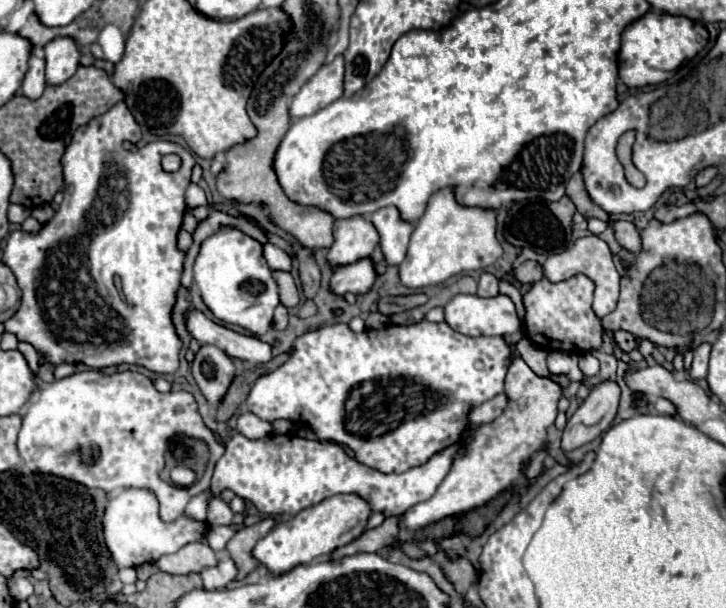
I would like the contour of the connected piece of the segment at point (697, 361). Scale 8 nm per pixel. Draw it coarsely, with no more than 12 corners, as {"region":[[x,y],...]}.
{"region":[[710,344],[694,350],[690,376],[694,382],[708,374]]}

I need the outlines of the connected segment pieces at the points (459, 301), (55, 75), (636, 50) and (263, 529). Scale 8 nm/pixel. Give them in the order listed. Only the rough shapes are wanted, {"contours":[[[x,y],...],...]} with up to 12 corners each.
{"contours":[[[458,294],[444,322],[464,336],[502,336],[520,330],[508,296]],[[56,38],[44,48],[46,84],[60,86],[78,68],[72,38]],[[650,10],[628,24],[618,76],[672,78],[706,46],[700,22]],[[272,518],[242,528],[226,544],[244,580],[254,568],[252,546],[272,530]]]}

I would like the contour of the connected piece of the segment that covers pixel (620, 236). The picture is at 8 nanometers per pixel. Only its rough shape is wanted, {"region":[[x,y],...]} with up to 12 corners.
{"region":[[616,220],[616,242],[630,252],[640,250],[640,232],[632,222]]}

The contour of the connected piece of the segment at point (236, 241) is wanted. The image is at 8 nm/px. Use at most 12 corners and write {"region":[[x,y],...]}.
{"region":[[236,228],[202,242],[193,272],[218,320],[272,328],[278,284]]}

